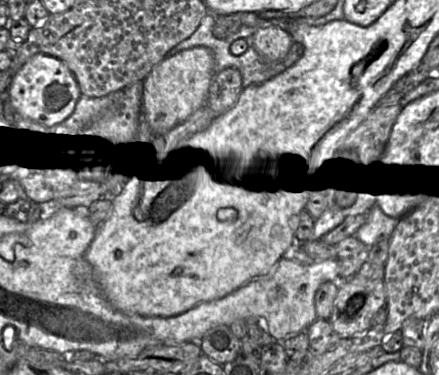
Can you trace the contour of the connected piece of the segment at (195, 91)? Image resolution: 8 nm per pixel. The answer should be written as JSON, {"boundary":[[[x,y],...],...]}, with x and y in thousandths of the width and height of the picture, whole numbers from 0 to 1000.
{"boundary":[[[449,123],[374,155],[328,211],[323,296],[346,352],[390,347],[426,320],[440,301],[472,283],[476,237],[490,200],[485,141],[476,128]]]}

